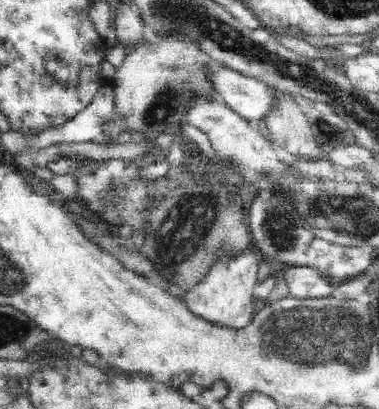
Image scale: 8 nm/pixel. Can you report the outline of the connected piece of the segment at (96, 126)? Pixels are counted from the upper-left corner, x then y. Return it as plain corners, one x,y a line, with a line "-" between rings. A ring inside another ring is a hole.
110,82
100,86
92,101
82,111
70,120
56,128
45,129
27,142
27,152
31,155
40,149
57,143
93,142
108,146
113,140
108,140
103,131
106,121
112,119
114,111
114,92

